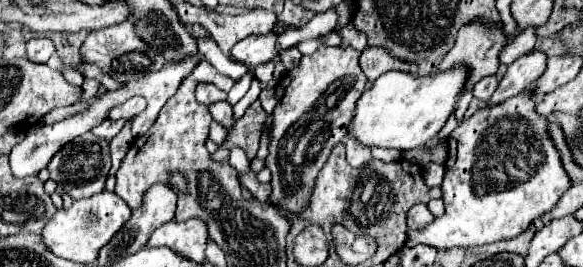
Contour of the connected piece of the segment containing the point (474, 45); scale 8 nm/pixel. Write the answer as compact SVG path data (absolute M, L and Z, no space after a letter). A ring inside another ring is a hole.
M479 21L467 23L453 45L453 49L445 55L437 71L451 69L457 63L467 65L467 87L465 91L471 91L473 85L487 77L495 75L499 69L499 51L505 45L503 31L499 27L487 27Z

